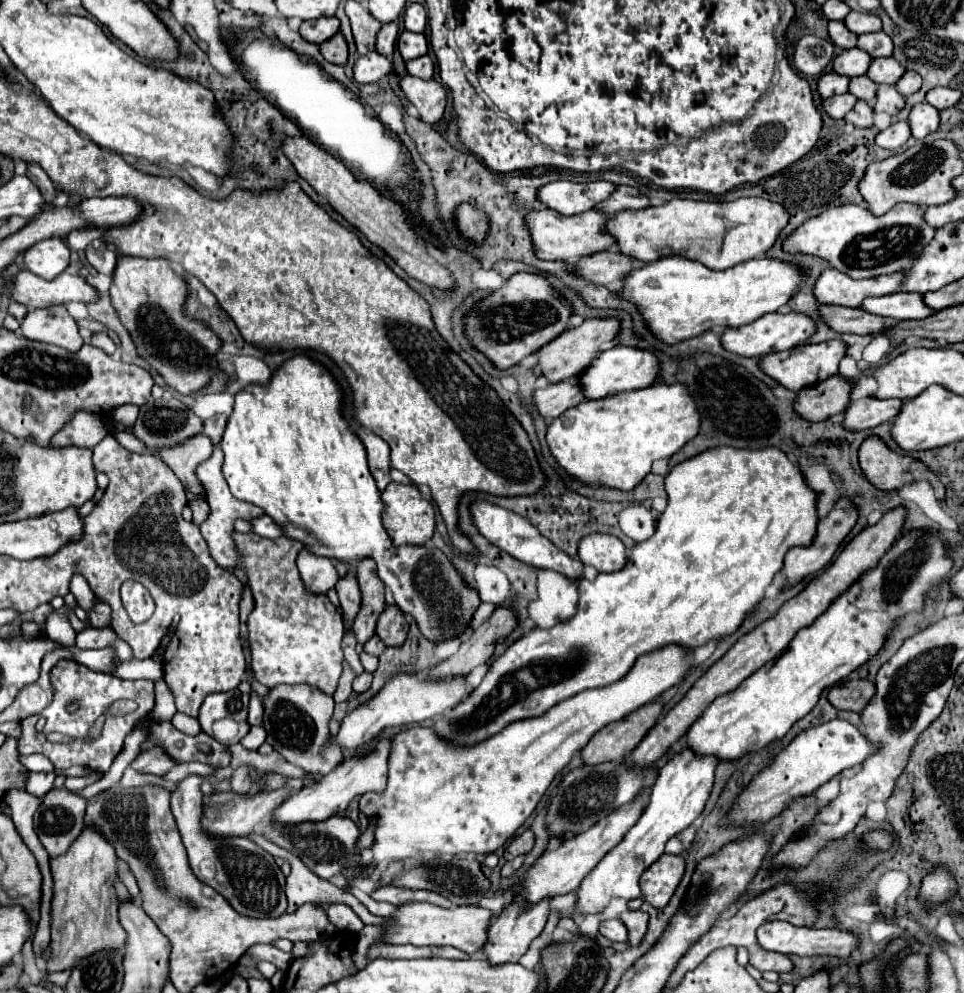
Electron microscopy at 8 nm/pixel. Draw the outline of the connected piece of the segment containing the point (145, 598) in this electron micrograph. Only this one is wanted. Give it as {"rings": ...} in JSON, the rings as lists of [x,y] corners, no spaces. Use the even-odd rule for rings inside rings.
{"rings":[[[124,581],[120,595],[132,623],[144,623],[154,613],[154,601],[150,601],[150,593],[146,593],[146,589],[136,581]]]}

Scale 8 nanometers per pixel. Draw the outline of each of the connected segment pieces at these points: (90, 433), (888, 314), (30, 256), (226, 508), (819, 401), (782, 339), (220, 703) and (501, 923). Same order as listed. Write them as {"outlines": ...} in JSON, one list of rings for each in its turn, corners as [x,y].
{"outlines":[[[[80,409],[54,435],[54,439],[52,439],[50,445],[52,447],[76,445],[76,447],[88,447],[88,449],[92,449],[94,445],[98,445],[98,441],[102,441],[102,437],[106,437],[106,433],[108,433],[108,427],[106,427],[106,423],[104,423],[102,417]]],[[[892,293],[892,295],[882,295],[874,299],[864,299],[860,309],[880,315],[884,319],[922,319],[932,315],[932,309],[926,309],[922,305],[922,295],[920,293]]],[[[50,237],[34,243],[22,253],[24,269],[32,271],[44,279],[54,279],[70,263],[70,249],[60,237]]],[[[216,447],[212,457],[202,461],[196,469],[196,475],[200,479],[200,483],[204,485],[206,489],[206,495],[208,495],[208,505],[210,505],[210,517],[200,525],[200,533],[202,537],[208,541],[208,547],[210,547],[210,555],[214,557],[214,561],[226,569],[226,567],[236,567],[238,565],[238,555],[236,555],[236,549],[234,549],[234,541],[230,537],[230,533],[234,531],[234,519],[254,519],[254,517],[260,517],[262,515],[262,509],[250,505],[250,503],[244,503],[240,499],[236,499],[230,489],[228,489],[228,483],[222,475],[222,463],[224,463],[224,457],[222,457],[222,449]]],[[[834,375],[828,381],[800,389],[794,401],[794,411],[806,421],[824,421],[828,417],[840,415],[848,405],[848,397],[850,383],[840,375]]],[[[770,313],[766,317],[760,317],[758,321],[752,321],[750,325],[742,325],[738,329],[726,327],[720,343],[726,351],[742,355],[742,357],[762,357],[766,353],[774,353],[774,351],[786,351],[796,347],[798,343],[804,343],[812,333],[814,333],[814,321],[808,315],[802,313]]],[[[240,691],[212,693],[200,707],[200,727],[212,739],[224,745],[238,743],[248,731],[248,695]]],[[[518,901],[518,903],[508,905],[488,927],[488,941],[482,947],[486,961],[494,967],[504,965],[504,963],[518,963],[518,959],[526,953],[532,939],[536,939],[542,933],[544,925],[546,925],[546,917],[550,913],[548,905],[550,905],[550,901],[542,901],[538,905],[522,905]]]]}

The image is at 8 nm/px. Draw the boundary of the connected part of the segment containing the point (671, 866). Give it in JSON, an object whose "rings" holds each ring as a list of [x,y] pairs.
{"rings":[[[664,853],[640,877],[642,901],[650,903],[656,909],[666,907],[682,879],[682,875],[684,875],[684,859],[680,855]]]}

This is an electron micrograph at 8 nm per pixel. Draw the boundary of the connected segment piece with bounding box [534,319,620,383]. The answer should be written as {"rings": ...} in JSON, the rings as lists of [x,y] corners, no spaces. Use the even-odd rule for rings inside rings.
{"rings":[[[586,319],[580,327],[560,333],[556,339],[552,339],[550,343],[546,343],[536,351],[538,361],[534,365],[534,371],[538,369],[538,373],[546,377],[548,383],[560,383],[560,381],[568,381],[570,377],[576,377],[590,365],[598,347],[602,347],[604,343],[616,337],[618,325],[620,325],[618,319]]]}

